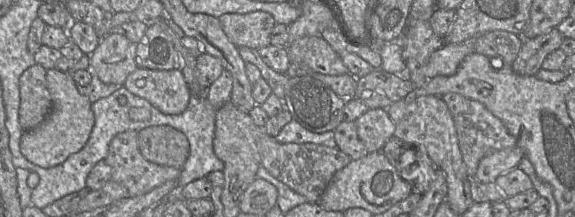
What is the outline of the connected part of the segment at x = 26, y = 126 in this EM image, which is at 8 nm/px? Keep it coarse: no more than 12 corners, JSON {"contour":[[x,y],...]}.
{"contour":[[35,63],[20,76],[19,123],[38,127],[52,110],[46,74]]}

